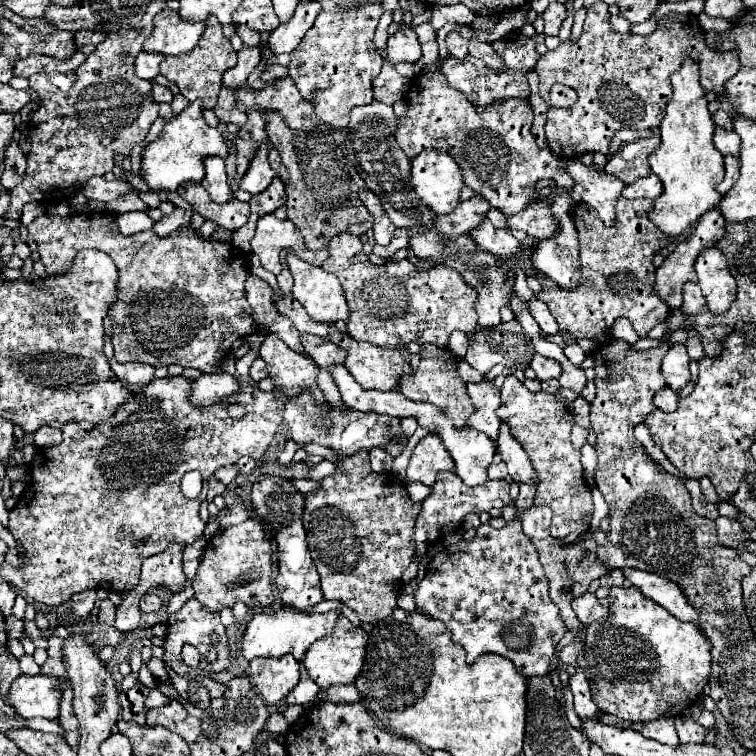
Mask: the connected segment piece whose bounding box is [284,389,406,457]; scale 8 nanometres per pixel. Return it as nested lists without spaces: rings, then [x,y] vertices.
[[[304,389],[300,395],[292,397],[284,405],[284,425],[298,445],[306,443],[318,443],[324,445],[340,455],[354,455],[360,449],[374,449],[382,447],[392,457],[398,457],[406,447],[406,435],[402,433],[400,419],[390,415],[380,415],[374,411],[356,411],[352,407],[346,407],[340,411],[344,417],[320,417],[320,405],[312,399],[312,391]]]

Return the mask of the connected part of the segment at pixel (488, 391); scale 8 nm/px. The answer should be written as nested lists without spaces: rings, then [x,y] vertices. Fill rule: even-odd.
[[[488,379],[482,383],[468,385],[468,397],[472,405],[476,407],[474,413],[466,421],[466,429],[480,429],[497,443],[498,429],[500,429],[500,419],[496,415],[500,407],[500,391],[490,385]]]

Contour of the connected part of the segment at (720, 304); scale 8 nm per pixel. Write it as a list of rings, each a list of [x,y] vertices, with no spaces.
[[[706,247],[696,257],[694,269],[698,273],[698,285],[708,301],[712,313],[724,313],[736,297],[736,281],[730,275],[726,255],[716,247]]]

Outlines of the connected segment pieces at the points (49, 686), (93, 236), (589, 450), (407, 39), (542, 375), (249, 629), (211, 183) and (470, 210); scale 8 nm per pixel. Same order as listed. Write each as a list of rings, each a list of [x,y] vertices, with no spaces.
[[[20,675],[10,687],[8,701],[24,719],[30,717],[56,719],[62,697],[56,683],[58,683],[56,677]]]
[[[88,211],[78,215],[38,215],[30,225],[28,233],[38,245],[40,261],[48,275],[64,275],[74,257],[82,249],[98,249],[112,257],[118,267],[118,299],[110,307],[108,317],[112,319],[112,343],[114,357],[120,363],[142,361],[150,365],[172,365],[198,367],[204,373],[214,373],[216,361],[228,355],[234,341],[254,333],[254,323],[250,317],[250,307],[244,295],[244,281],[248,273],[248,261],[242,251],[236,251],[232,243],[220,243],[212,239],[202,239],[196,231],[174,231],[168,237],[156,237],[152,231],[142,231],[132,237],[120,235],[116,219],[108,211]]]
[[[584,443],[580,453],[582,453],[582,465],[584,465],[584,469],[590,471],[590,477],[594,477],[594,471],[596,471],[596,451],[594,451],[594,447]]]
[[[404,27],[398,33],[394,33],[394,35],[388,37],[386,57],[384,57],[388,63],[392,63],[392,65],[402,63],[402,61],[416,63],[420,57],[422,57],[420,43],[418,43],[416,33],[410,27]]]
[[[536,353],[532,357],[532,363],[530,367],[536,371],[536,377],[540,381],[546,381],[546,379],[558,379],[560,377],[560,363],[554,361],[554,359],[548,359],[548,357],[542,357],[540,353]]]
[[[254,611],[252,619],[246,625],[244,637],[242,637],[242,657],[246,661],[252,661],[254,657],[282,657],[286,653],[292,653],[298,661],[304,657],[306,649],[320,637],[332,633],[334,623],[338,619],[340,611],[328,611],[328,613],[314,613],[304,615],[298,611]]]
[[[206,157],[204,169],[206,169],[206,175],[200,183],[204,185],[204,189],[210,193],[210,197],[216,203],[226,203],[230,199],[230,189],[226,185],[224,159],[222,157]]]
[[[478,195],[468,199],[468,201],[460,201],[456,205],[456,211],[448,213],[448,215],[438,215],[434,225],[436,225],[436,231],[440,235],[446,235],[446,241],[452,241],[456,235],[464,235],[468,233],[468,229],[476,227],[480,223],[480,219],[488,213],[490,205],[480,199]]]

